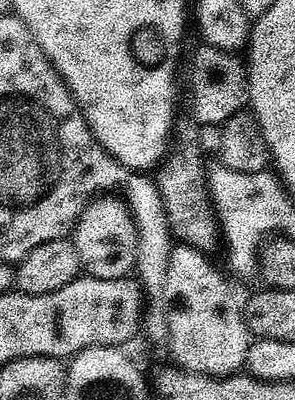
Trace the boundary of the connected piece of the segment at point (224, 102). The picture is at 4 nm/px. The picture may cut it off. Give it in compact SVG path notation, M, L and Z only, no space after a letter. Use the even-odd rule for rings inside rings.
M198 45L189 62L189 110L201 126L224 126L231 116L242 113L249 101L249 72L236 53Z

